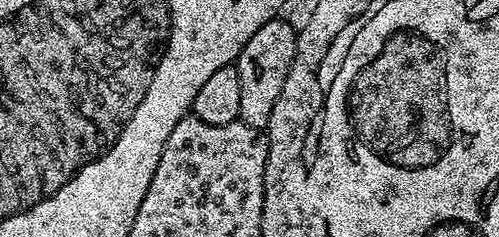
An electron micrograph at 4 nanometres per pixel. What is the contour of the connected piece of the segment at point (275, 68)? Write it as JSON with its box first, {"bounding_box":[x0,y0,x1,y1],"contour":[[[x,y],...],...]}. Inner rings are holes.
{"bounding_box":[234,17,297,128],"contour":[[[277,17],[268,23],[261,23],[258,33],[254,33],[250,41],[246,41],[234,64],[238,73],[238,85],[242,89],[238,104],[239,122],[251,127],[267,128],[270,113],[274,113],[274,105],[278,105],[282,85],[286,85],[286,73],[290,73],[296,56],[297,34],[295,26],[292,28],[284,17]]]}

